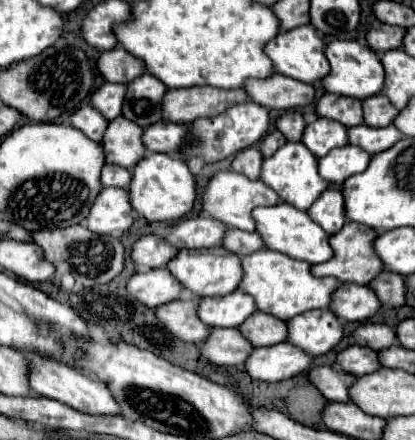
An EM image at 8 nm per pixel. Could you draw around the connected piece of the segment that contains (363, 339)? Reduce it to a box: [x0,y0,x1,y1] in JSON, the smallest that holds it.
[353,323,397,351]

